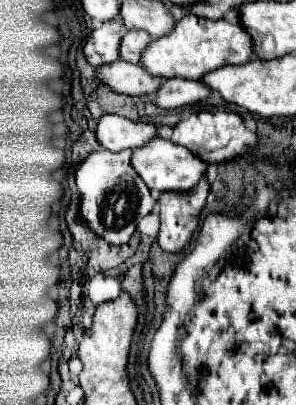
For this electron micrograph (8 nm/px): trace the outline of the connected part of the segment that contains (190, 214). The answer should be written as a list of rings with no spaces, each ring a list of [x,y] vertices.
[[[203,178],[189,192],[163,192],[159,196],[161,206],[161,230],[159,246],[165,252],[181,252],[189,246],[191,236],[199,224],[199,214],[209,194],[209,182]]]

